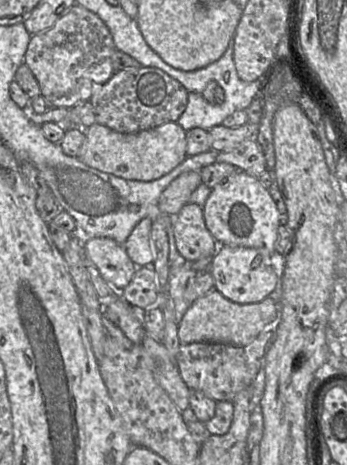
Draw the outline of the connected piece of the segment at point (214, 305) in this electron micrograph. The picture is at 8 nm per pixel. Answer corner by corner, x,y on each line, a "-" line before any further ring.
214,289
197,298
178,323
178,338
181,344
216,342
235,346
251,343
271,322
278,319
278,304
269,296
251,304
238,304
225,298

